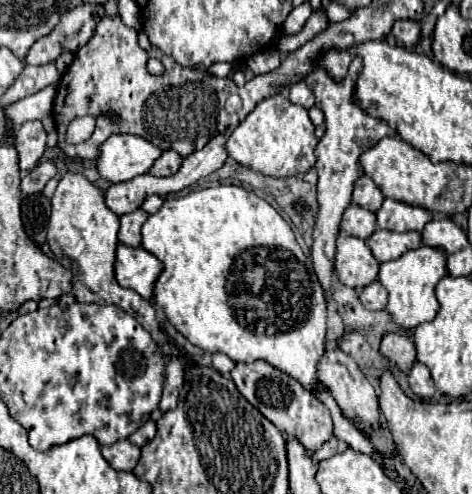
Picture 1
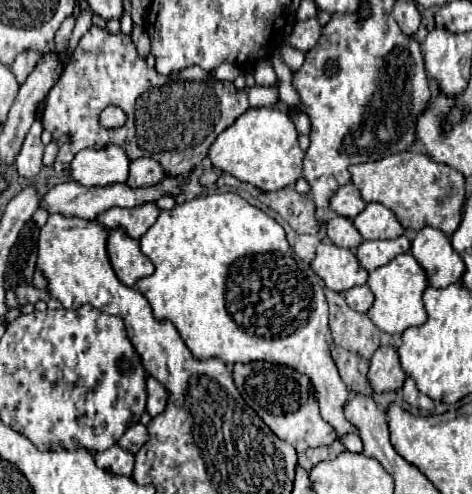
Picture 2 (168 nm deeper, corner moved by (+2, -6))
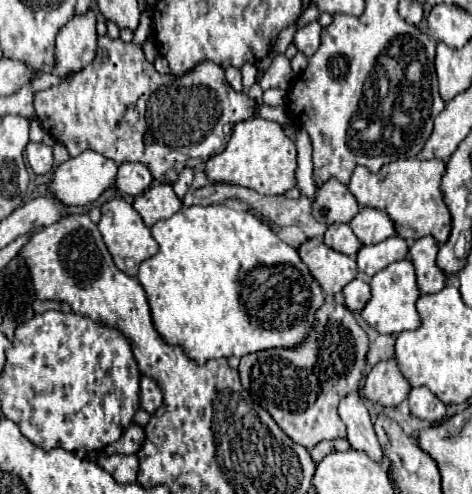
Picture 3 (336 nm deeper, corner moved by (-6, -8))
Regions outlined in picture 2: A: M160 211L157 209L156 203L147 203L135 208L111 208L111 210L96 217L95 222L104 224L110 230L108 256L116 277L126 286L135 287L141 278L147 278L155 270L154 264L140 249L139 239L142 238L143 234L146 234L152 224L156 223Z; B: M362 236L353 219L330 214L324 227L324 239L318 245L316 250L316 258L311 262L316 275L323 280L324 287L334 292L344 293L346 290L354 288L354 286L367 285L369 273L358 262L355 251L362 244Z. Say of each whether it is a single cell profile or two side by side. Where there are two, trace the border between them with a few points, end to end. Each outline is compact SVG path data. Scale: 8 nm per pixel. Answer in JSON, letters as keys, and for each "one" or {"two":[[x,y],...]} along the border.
{"A":{"two":[[110,230],[120,228],[130,237],[138,240]]},"B":{"two":[[324,238],[326,237],[337,245],[354,251]]}}

